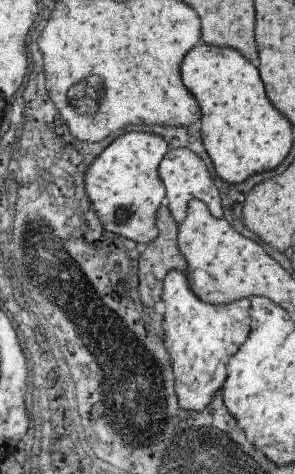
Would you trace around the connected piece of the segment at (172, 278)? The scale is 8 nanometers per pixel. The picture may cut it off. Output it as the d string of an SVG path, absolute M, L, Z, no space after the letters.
M169 270L162 281L161 302L159 305L163 323L163 345L171 358L174 377L174 390L177 395L178 405L183 411L205 410L208 403L215 397L215 392L220 391L226 376L228 359L241 347L249 333L248 311L250 300L245 298L225 306L212 306L199 301L188 286L184 272Z

